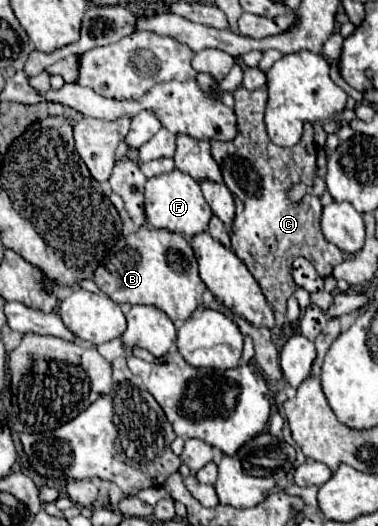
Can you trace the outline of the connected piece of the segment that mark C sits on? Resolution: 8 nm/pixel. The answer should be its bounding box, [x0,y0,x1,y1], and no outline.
[212,87,344,317]

